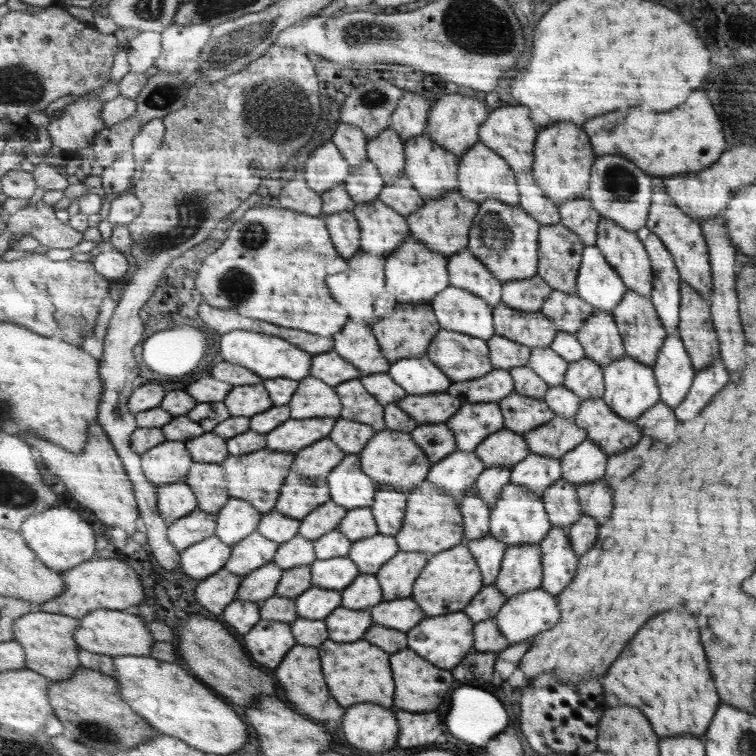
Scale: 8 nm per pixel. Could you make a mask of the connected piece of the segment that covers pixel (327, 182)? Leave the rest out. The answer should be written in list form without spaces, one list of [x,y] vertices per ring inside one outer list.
[[[332,143],[320,146],[304,164],[305,181],[311,188],[324,194],[334,186],[344,185],[352,172],[340,150]]]

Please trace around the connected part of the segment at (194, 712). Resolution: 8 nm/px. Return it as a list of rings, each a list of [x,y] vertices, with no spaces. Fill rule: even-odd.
[[[150,655],[113,657],[113,664],[114,677],[121,686],[121,698],[126,703],[129,703],[150,726],[158,728],[162,734],[182,738],[184,742],[190,742],[190,746],[194,746],[196,750],[214,752],[214,754],[230,754],[230,752],[244,746],[244,742],[246,742],[246,726],[240,720],[240,716],[226,702],[222,702],[210,688],[202,686],[194,676],[188,676],[180,668],[180,664],[176,666],[172,662],[160,662],[160,659],[156,660]]]

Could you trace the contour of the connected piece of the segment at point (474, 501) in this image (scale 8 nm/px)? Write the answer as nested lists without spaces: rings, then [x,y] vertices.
[[[474,491],[465,493],[460,501],[461,515],[464,516],[465,538],[462,544],[470,540],[480,540],[489,534],[490,506],[486,505]]]

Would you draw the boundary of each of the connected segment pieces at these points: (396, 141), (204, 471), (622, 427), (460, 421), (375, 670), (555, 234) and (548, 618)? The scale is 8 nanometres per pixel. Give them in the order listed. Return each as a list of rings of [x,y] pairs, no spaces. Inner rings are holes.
[[[390,126],[376,138],[368,138],[367,156],[385,181],[398,180],[406,164],[404,141]]]
[[[193,462],[185,484],[191,488],[197,509],[217,515],[231,498],[223,468],[218,463]]]
[[[602,398],[582,399],[574,422],[585,428],[588,438],[608,457],[632,449],[644,436],[635,422],[626,422]]]
[[[466,402],[445,424],[456,436],[457,450],[462,452],[474,452],[486,436],[505,428],[498,402]]]
[[[326,639],[318,650],[322,650],[321,666],[326,666],[326,684],[328,690],[334,690],[334,698],[338,698],[346,709],[350,706],[372,702],[380,706],[393,707],[396,688],[394,678],[388,664],[388,654],[380,650],[374,643],[368,642],[334,642]]]
[[[561,222],[541,226],[537,276],[545,279],[553,290],[577,295],[577,276],[584,252],[581,237]]]
[[[537,588],[507,598],[494,618],[500,634],[512,646],[556,626],[560,620],[558,608],[556,597],[549,591]]]

